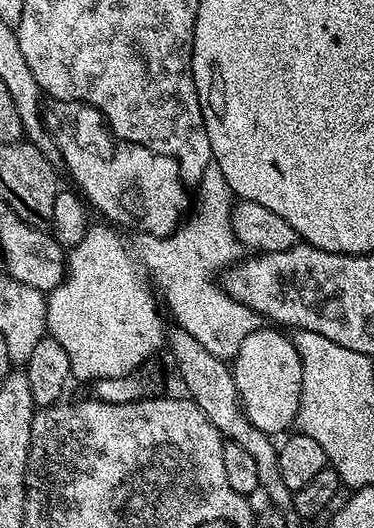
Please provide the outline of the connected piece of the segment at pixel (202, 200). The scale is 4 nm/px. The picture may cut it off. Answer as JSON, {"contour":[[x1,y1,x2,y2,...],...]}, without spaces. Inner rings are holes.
{"contour":[[210,164,207,172,203,172,199,190,201,195,198,198,196,195,193,219,190,222,189,219,182,221,165,238,149,238,146,241,145,270,161,289,161,294,177,321,174,323,195,336,195,340,199,340,199,344,203,344,207,352,217,358,232,360,239,352,239,344,243,344,243,340,247,340,251,332,262,329,263,319,251,308,236,302,215,281,218,272,232,266,243,254,241,241,233,231,235,195,217,165]]}

